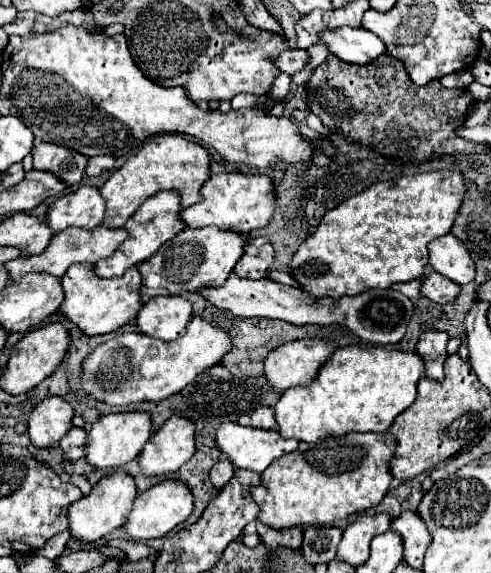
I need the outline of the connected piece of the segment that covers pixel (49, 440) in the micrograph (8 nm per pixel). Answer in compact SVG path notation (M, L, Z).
M57 396L39 402L29 416L29 438L37 448L47 448L57 444L71 428L73 410Z

